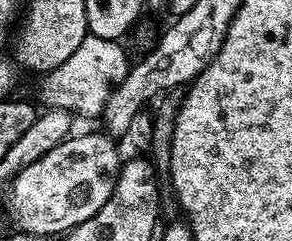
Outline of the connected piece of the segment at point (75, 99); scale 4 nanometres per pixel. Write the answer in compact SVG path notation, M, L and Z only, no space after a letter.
M88 33L69 59L38 78L34 102L46 110L69 111L87 119L100 118L112 92L119 87L131 68L131 63L127 61L127 55L121 46L123 45L118 40Z

